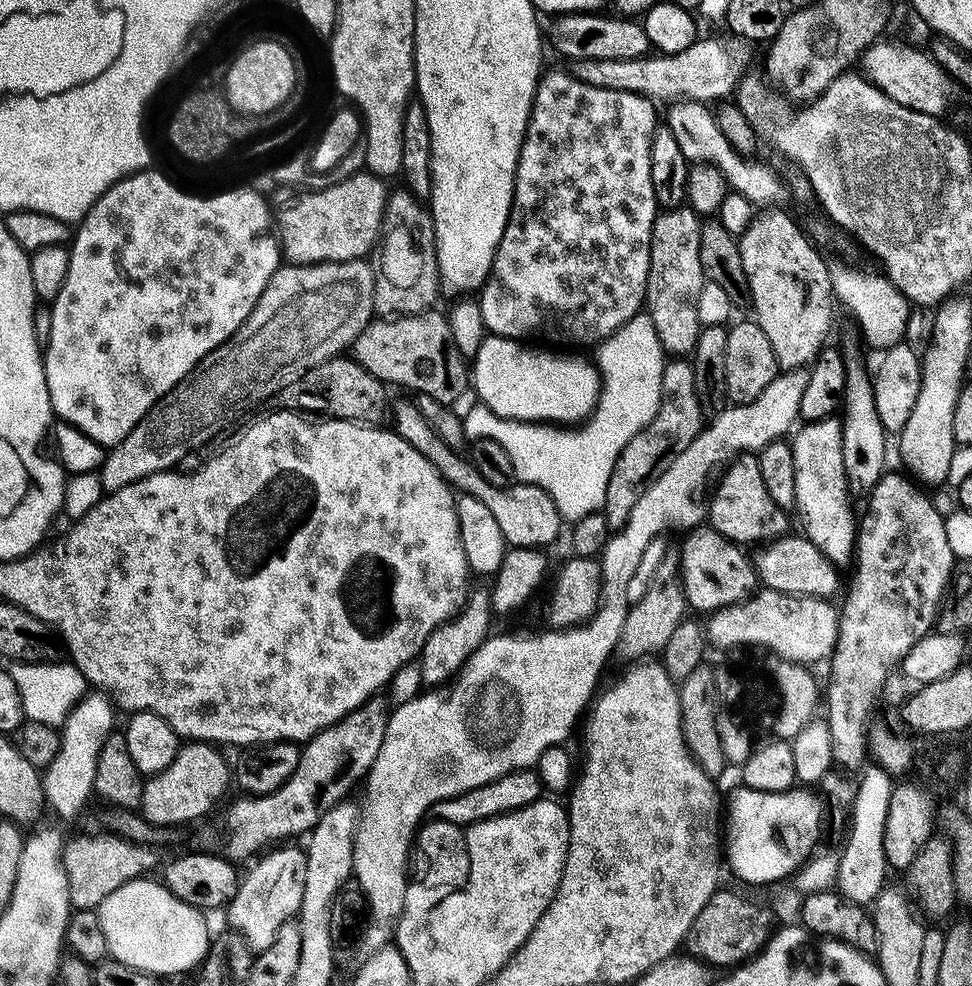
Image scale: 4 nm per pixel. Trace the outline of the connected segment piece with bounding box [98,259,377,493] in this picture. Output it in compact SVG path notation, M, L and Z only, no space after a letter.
M367 259L347 260L346 262L330 262L329 264L288 264L277 268L276 273L270 278L270 282L266 286L266 290L262 290L262 294L258 298L258 302L254 306L254 310L250 310L250 314L246 318L246 322L242 322L242 326L238 326L238 330L226 342L222 342L213 352L206 354L206 358L202 358L202 362L198 362L198 366L194 366L194 370L186 378L182 378L182 382L178 382L170 389L167 394L153 406L144 418L138 422L138 426L134 426L134 430L130 430L130 434L126 434L126 438L122 438L122 442L111 445L110 451L105 455L104 464L100 467L99 477L104 484L105 493L117 492L122 490L122 486L130 486L130 482L138 482L142 478L146 478L155 472L167 472L175 469L182 458L186 458L186 454L195 448L203 448L211 445L211 440L219 434L223 428L228 428L235 422L239 416L244 416L247 412L255 410L259 404L264 404L275 398L278 393L286 386L290 386L290 382L298 382L298 378L302 378L302 374L306 374L306 370L310 370L314 366L318 366L322 362L331 360L333 356L339 356L354 342L354 338L358 338L358 334L364 327L368 325L368 321L373 319L372 303L374 302L374 286L376 285L377 273L368 265Z

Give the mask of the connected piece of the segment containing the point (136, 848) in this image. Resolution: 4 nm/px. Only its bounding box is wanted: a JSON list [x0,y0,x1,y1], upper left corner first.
[64,836,157,909]

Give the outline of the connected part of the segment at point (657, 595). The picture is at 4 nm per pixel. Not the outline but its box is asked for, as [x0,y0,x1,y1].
[618,555,688,662]

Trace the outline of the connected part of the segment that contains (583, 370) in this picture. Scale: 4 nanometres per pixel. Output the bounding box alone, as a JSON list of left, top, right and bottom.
[470,335,600,426]

